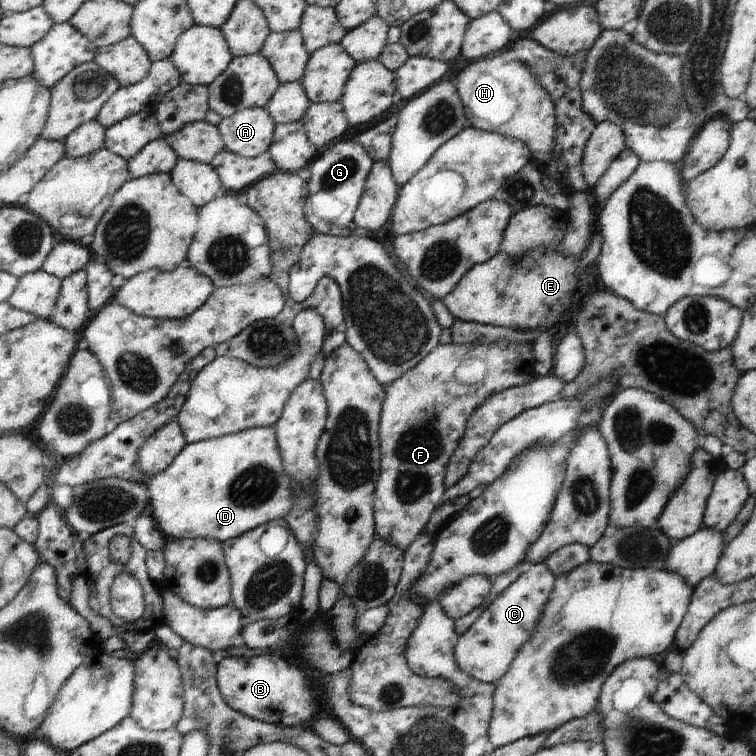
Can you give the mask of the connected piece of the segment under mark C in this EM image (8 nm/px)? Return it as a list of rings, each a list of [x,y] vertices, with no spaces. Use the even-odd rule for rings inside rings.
[[[544,564],[531,565],[504,592],[484,609],[476,622],[458,637],[455,659],[458,668],[469,677],[495,684],[510,668],[520,647],[531,638],[554,588],[555,576]]]

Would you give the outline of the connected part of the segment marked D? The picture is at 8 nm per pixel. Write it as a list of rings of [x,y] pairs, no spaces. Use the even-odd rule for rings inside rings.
[[[258,427],[187,445],[166,470],[146,481],[156,526],[166,538],[202,537],[223,543],[257,526],[282,520],[292,508],[291,479],[285,473],[274,427]]]

